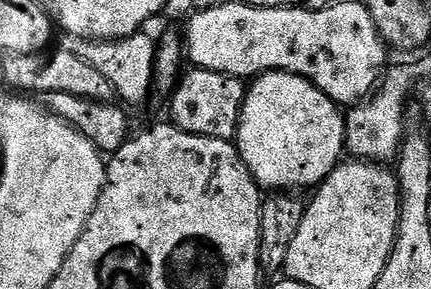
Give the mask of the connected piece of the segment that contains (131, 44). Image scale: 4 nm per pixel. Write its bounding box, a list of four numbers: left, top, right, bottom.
[55,31,156,104]

